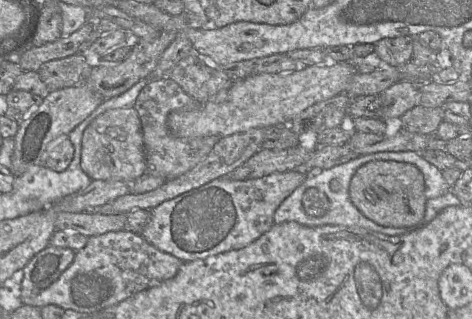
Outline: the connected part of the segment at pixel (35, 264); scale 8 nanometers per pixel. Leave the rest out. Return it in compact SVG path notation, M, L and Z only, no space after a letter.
M48 245L24 266L20 273L21 295L32 297L49 287L73 262L75 251Z

